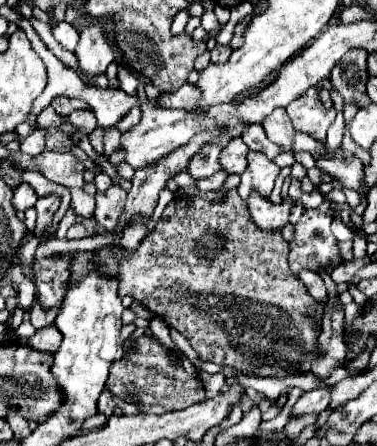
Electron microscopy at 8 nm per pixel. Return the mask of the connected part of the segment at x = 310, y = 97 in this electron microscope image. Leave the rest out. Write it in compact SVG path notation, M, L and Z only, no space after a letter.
M310 87L304 95L294 99L286 107L288 117L292 119L292 125L296 131L308 133L316 141L326 141L326 131L336 119L336 109L326 109L320 101L320 89Z

